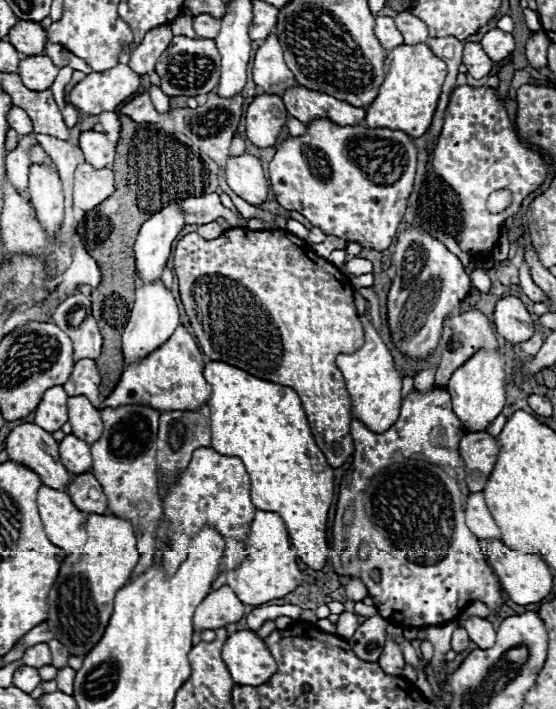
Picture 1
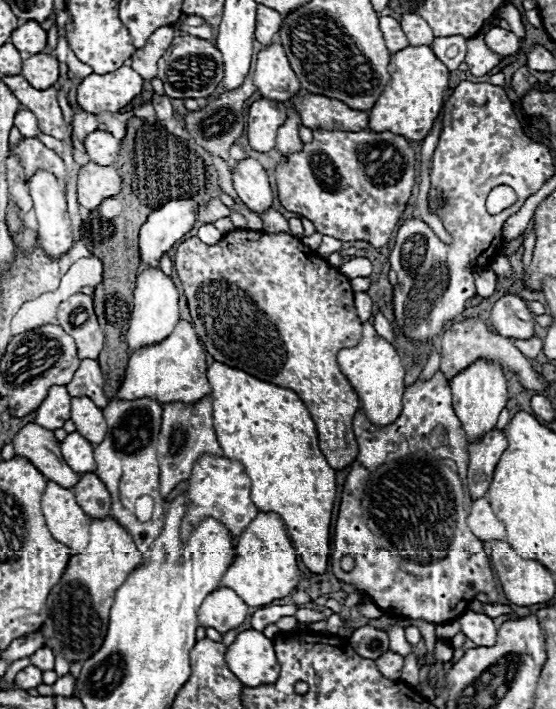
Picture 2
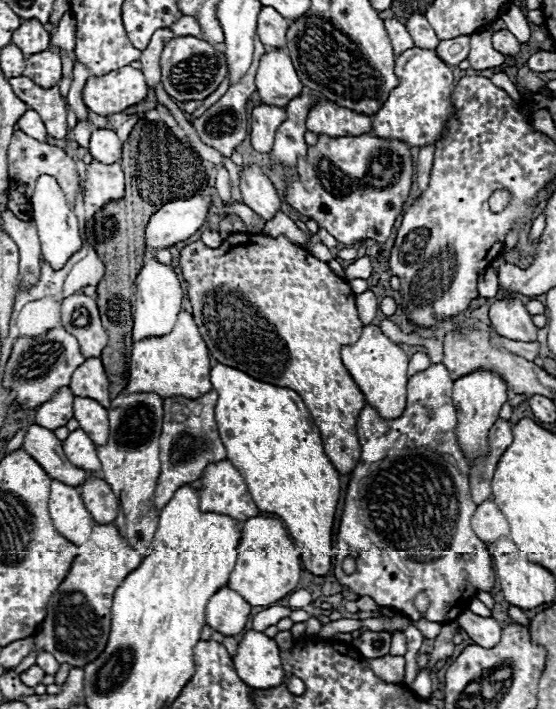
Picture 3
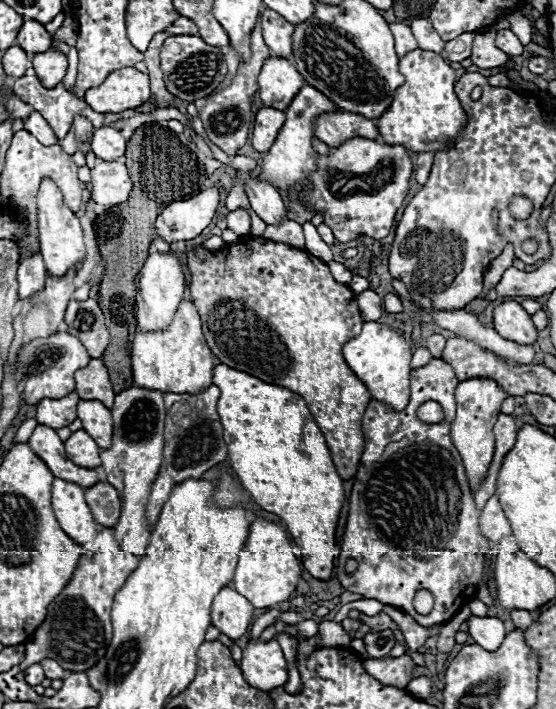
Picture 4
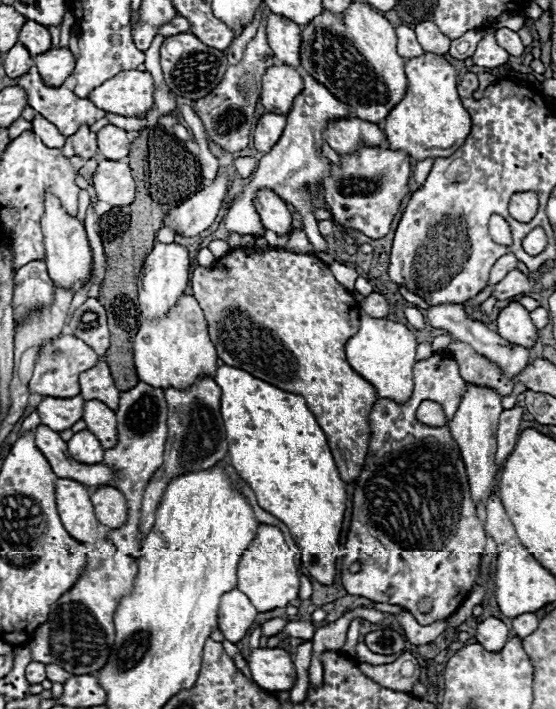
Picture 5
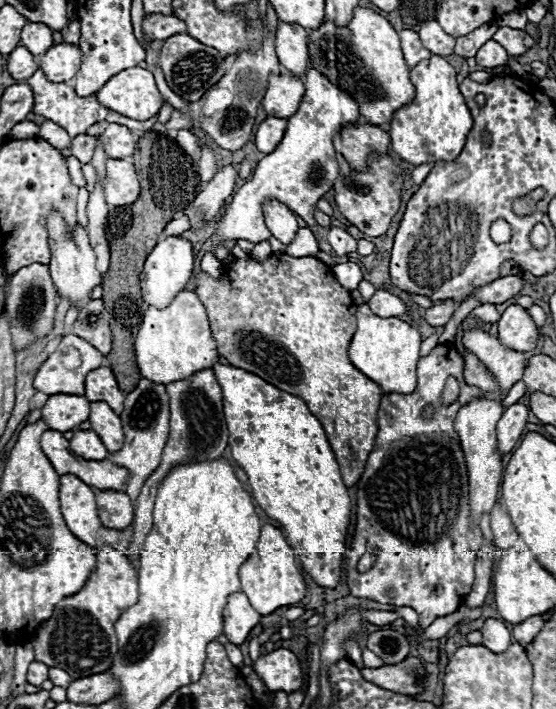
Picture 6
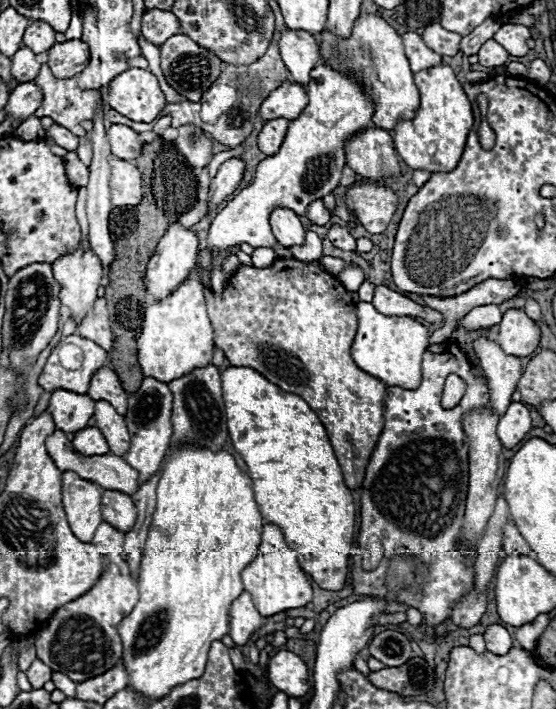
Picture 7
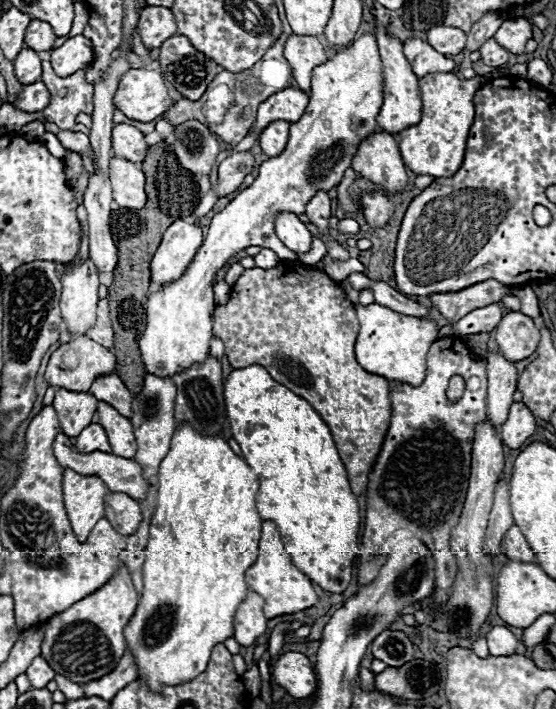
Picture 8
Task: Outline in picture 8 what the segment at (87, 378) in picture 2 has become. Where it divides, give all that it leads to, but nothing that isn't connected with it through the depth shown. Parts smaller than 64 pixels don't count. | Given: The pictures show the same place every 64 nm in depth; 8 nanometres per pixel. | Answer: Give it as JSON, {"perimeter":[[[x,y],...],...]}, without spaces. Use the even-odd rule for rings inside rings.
{"perimeter":[[[108,374],[108,376],[98,378],[92,384],[90,394],[94,394],[100,402],[114,406],[122,416],[126,416],[126,418],[132,416],[132,398],[134,396],[116,374]]]}

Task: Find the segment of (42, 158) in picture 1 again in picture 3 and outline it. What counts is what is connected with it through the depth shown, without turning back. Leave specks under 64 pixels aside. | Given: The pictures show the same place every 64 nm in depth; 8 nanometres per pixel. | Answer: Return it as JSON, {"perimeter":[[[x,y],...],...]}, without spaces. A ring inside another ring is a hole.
{"perimeter":[[[14,132],[12,136],[12,142],[10,142],[10,148],[8,148],[8,180],[16,186],[22,186],[24,188],[24,196],[26,200],[30,202],[32,194],[34,194],[34,186],[36,186],[36,180],[38,176],[42,174],[50,174],[58,180],[60,188],[64,190],[68,202],[74,206],[74,200],[80,192],[80,180],[78,180],[78,174],[76,174],[76,162],[58,146],[50,146],[46,142],[38,142],[30,136],[26,136],[24,132]]]}

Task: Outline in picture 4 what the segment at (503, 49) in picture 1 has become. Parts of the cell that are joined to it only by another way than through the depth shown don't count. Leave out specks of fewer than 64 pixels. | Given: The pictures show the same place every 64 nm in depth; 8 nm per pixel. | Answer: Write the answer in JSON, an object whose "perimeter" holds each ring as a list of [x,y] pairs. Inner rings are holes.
{"perimeter":[[[498,30],[496,44],[498,44],[498,48],[502,48],[510,56],[520,56],[524,52],[524,46],[520,44],[518,36],[512,30]]]}

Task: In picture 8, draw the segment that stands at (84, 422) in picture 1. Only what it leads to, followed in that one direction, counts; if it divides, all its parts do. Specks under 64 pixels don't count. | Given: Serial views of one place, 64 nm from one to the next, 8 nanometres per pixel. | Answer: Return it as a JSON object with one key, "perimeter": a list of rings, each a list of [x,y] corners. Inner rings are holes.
{"perimeter":[[[98,404],[100,424],[104,426],[112,452],[122,458],[134,458],[136,454],[136,440],[132,432],[132,424],[128,418],[124,418],[118,410],[110,408],[110,404]]]}

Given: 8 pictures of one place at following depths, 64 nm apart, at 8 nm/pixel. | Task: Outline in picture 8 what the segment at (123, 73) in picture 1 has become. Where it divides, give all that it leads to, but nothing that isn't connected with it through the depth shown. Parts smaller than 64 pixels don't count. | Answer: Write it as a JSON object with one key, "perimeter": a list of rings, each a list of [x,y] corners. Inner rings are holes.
{"perimeter":[[[132,68],[126,76],[122,76],[114,104],[128,118],[150,122],[166,114],[176,100],[168,96],[168,86],[158,70]]]}

